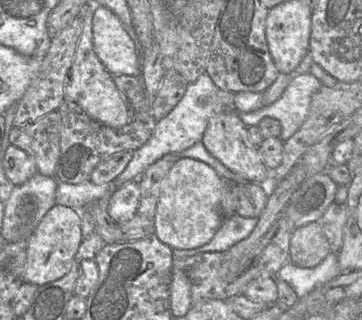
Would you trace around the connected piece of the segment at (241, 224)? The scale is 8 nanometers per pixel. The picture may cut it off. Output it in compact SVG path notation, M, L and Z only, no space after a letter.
M239 214L224 219L222 226L205 245L194 249L173 249L175 258L186 258L205 252L226 252L239 241L247 238L258 223L258 218L242 217Z

